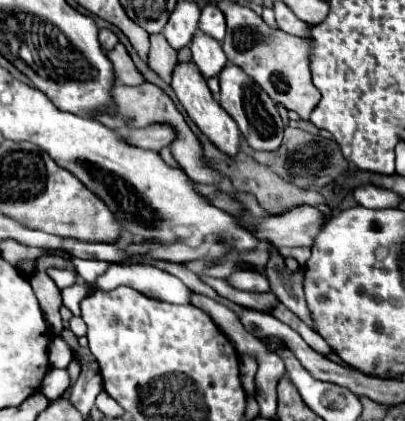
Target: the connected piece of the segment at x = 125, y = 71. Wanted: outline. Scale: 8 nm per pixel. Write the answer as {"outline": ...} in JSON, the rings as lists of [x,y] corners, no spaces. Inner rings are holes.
{"outline":[[[119,42],[113,50],[109,50],[107,56],[109,56],[109,60],[111,60],[113,66],[115,66],[115,78],[117,78],[119,82],[137,86],[137,84],[141,84],[141,82],[145,80],[145,76],[137,70],[133,58],[129,56],[127,48],[125,48],[121,42]]]}

